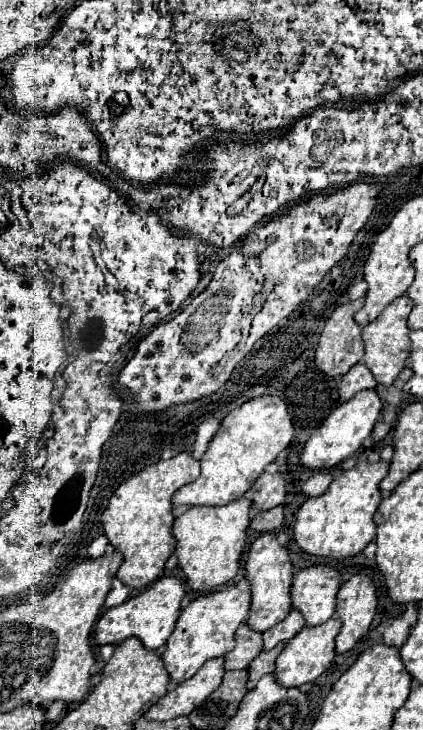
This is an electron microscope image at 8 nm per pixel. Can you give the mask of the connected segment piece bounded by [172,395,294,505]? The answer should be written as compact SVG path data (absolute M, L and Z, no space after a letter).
M278 395L254 397L234 411L230 411L220 423L218 433L202 455L202 473L194 483L184 485L172 497L174 505L226 505L242 497L252 483L260 477L268 463L272 463L280 451L292 441L294 423L288 413L288 405Z

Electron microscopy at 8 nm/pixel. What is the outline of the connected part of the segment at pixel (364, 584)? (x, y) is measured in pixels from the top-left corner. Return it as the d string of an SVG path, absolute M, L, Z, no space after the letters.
M354 575L340 587L336 607L338 617L342 619L342 629L336 637L338 653L346 653L366 635L376 615L376 605L376 583L368 575Z

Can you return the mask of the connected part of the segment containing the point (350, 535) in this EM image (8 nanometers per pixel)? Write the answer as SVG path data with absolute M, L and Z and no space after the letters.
M362 461L354 469L338 473L326 493L306 499L296 515L294 525L294 539L298 547L310 555L334 559L360 553L376 537L374 513L382 501L380 481L388 473L388 467L390 461Z

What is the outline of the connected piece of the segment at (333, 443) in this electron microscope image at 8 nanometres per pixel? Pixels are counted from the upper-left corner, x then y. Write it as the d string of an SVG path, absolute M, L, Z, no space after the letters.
M374 389L360 391L350 401L338 405L326 417L326 421L312 433L312 437L304 445L300 463L310 467L310 469L330 469L330 467L342 463L346 457L354 455L362 447L362 443L372 435L372 429L380 417L380 413L382 413L380 395Z

